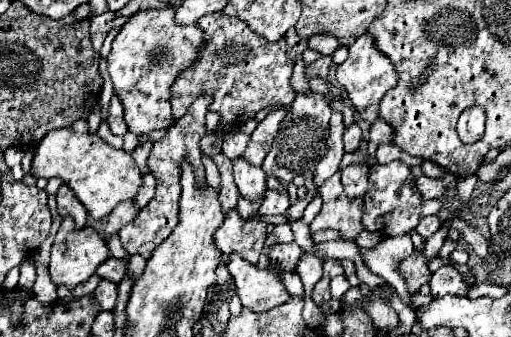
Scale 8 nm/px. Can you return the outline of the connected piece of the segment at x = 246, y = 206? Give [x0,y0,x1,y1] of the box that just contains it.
[236,196,264,218]

